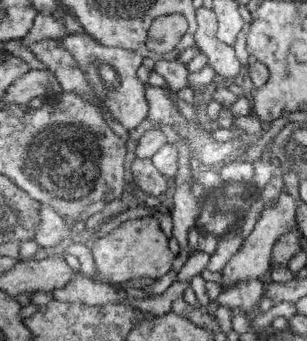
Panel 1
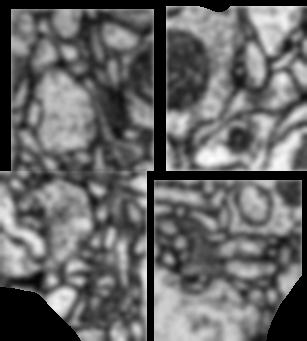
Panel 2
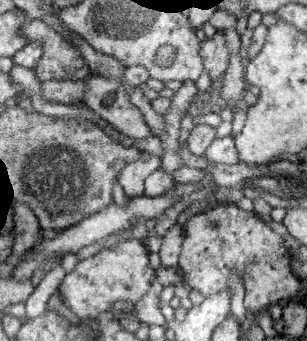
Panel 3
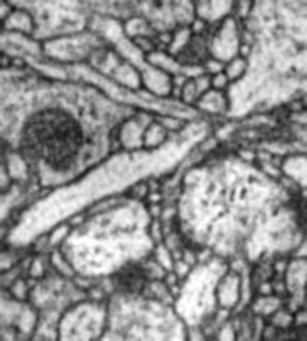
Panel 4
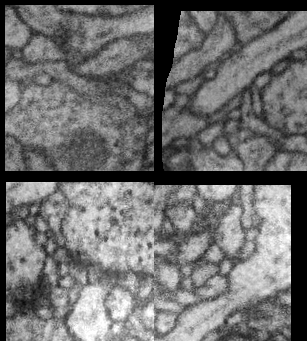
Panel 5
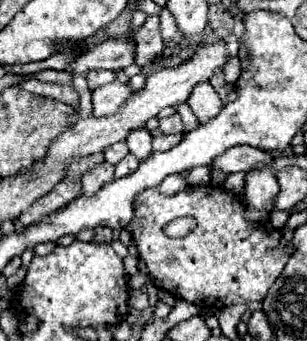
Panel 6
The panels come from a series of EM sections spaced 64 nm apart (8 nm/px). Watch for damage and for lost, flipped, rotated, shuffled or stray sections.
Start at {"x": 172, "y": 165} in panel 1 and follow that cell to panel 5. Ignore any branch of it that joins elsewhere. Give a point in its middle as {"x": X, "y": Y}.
{"x": 166, "y": 322}

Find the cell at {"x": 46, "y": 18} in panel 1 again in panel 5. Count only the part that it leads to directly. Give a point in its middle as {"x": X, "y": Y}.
{"x": 41, "y": 50}

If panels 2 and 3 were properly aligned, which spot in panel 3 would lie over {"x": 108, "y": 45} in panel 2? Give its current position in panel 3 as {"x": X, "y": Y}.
{"x": 37, "y": 244}

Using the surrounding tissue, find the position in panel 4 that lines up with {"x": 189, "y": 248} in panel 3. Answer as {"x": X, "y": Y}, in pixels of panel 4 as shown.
{"x": 190, "y": 201}

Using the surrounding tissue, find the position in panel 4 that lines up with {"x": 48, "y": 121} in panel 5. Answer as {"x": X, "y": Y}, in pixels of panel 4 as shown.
{"x": 18, "y": 100}

